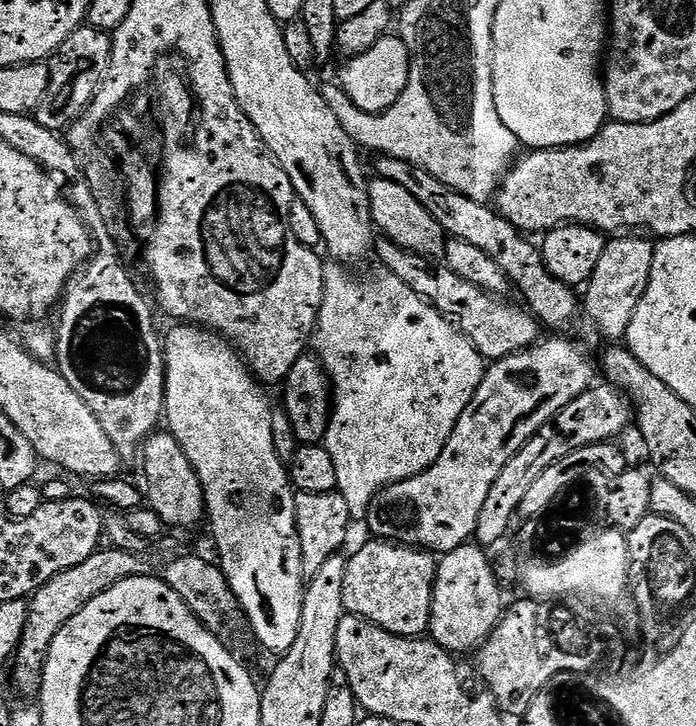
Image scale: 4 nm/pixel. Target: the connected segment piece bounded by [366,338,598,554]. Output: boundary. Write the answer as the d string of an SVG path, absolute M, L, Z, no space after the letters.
M544 338L526 350L515 352L501 360L491 361L487 365L482 382L478 386L470 406L466 406L466 410L462 410L462 418L458 418L458 426L454 426L454 434L450 434L442 454L438 454L435 462L422 474L418 474L414 478L406 478L397 484L385 486L372 500L366 517L368 528L372 531L371 535L381 540L390 540L394 544L407 544L409 548L423 548L433 554L443 554L469 543L475 537L478 514L482 511L482 505L486 503L486 494L490 494L490 486L494 486L499 472L502 471L502 466L506 466L506 462L510 462L510 458L514 458L514 454L518 454L518 450L522 450L522 446L526 446L526 442L530 442L530 438L534 438L534 434L538 434L538 430L542 430L542 426L546 426L546 422L550 422L562 409L570 406L570 402L574 402L574 398L578 398L578 394L582 394L586 389L593 387L594 381L597 379L595 376L598 376L597 365L595 368L592 365L591 358L588 357L587 350L582 345L575 344L572 340L547 340L547 338Z

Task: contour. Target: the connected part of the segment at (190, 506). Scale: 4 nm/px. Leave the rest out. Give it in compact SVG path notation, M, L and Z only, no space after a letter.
M157 430L152 433L152 437L145 442L142 449L142 465L144 464L144 480L148 483L146 487L147 507L153 508L160 515L161 522L171 528L192 528L195 524L204 524L206 520L206 505L204 503L204 491L200 485L198 474L194 466L190 466L190 458L178 446L178 442L172 433L167 430Z

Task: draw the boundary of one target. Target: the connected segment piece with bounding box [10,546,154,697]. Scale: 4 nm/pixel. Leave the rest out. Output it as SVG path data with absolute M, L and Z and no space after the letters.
M111 546L101 547L86 562L78 562L78 566L70 566L70 570L60 572L46 586L32 593L28 600L28 617L26 618L26 630L22 630L22 638L16 647L16 655L10 664L12 680L16 688L24 696L35 697L42 686L44 667L48 651L52 645L52 639L98 594L110 590L118 582L126 578L138 578L139 576L151 576L152 560L144 552L131 552Z

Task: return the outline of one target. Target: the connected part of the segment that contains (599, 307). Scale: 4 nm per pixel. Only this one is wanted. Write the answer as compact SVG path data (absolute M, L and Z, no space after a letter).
M620 234L605 243L602 258L598 258L598 266L594 266L592 279L586 285L588 293L583 293L582 308L588 311L597 330L612 339L609 341L627 337L630 322L646 294L655 257L656 244L644 234Z

